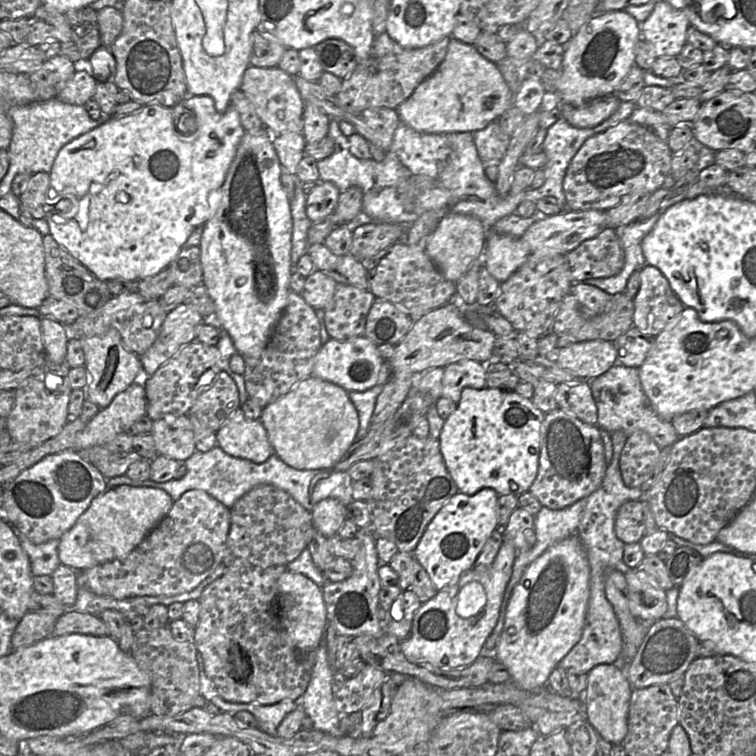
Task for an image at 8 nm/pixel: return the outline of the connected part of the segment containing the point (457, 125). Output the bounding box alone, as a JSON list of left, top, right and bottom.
[396,38,514,133]

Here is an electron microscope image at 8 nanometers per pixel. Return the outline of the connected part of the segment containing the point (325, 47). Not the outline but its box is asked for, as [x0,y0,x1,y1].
[314,38,358,80]

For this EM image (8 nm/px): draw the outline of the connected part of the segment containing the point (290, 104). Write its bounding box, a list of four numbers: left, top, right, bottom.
[240,66,304,136]

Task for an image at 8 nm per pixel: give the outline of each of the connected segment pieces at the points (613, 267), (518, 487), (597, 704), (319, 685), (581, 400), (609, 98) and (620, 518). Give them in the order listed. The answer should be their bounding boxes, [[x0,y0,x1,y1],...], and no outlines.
[[566,228,625,283],[439,387,545,496],[583,662,633,745],[298,639,342,736],[554,381,598,426],[560,93,621,128],[616,500,644,544]]

